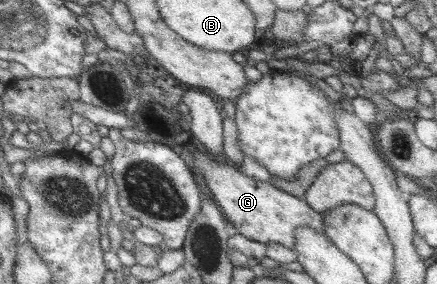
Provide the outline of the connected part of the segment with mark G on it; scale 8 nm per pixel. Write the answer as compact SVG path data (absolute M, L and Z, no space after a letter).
M195 152L195 168L199 177L205 181L213 200L219 205L224 217L235 226L235 230L245 238L264 245L281 244L294 250L295 233L298 228L308 226L317 232L324 232L324 218L313 210L305 199L300 199L277 186L266 182L258 182L249 175L243 174L239 167L214 159L205 152Z

